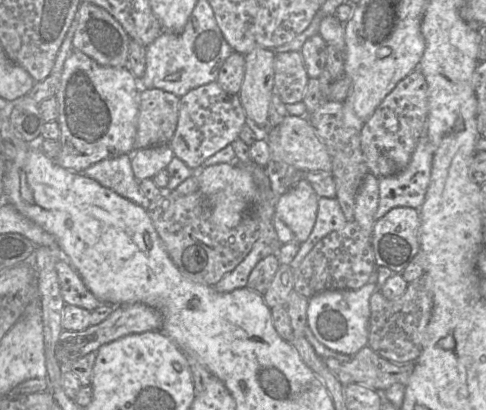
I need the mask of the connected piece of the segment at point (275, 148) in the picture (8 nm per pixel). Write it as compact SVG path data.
M287 115L276 127L260 131L275 160L282 160L302 171L332 172L332 161L325 144L306 116Z

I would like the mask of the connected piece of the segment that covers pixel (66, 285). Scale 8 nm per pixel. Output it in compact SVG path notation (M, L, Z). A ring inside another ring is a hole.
M64 257L56 263L61 295L66 304L79 306L88 311L93 311L103 303L84 284L78 272Z

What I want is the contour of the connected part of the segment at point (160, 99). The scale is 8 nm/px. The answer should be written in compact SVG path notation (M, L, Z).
M142 89L134 149L169 145L177 128L180 98L162 89Z

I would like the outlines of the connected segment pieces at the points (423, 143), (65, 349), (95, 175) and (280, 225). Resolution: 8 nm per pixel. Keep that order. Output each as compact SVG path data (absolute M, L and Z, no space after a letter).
M422 134L406 169L389 177L376 177L379 186L379 203L374 222L395 207L411 207L420 210L430 183L433 146L426 134Z
M143 303L118 305L114 307L112 313L100 324L90 325L83 331L63 330L55 347L55 357L60 363L62 371L64 367L70 367L75 360L91 352L97 352L104 344L129 334L161 330L162 324L163 318L161 313L153 307Z
M123 154L120 156L116 156L113 158L107 158L104 160L101 160L97 163L92 164L88 168L86 168L83 172L77 172L82 173L85 176L92 178L96 180L98 183L100 183L102 186L112 189L115 191L118 195L131 200L132 202L136 203L137 205L141 206L145 210L147 210L150 207L151 201L146 198L143 193L139 189L139 181L136 179L132 167L131 167L131 154Z
M305 179L278 197L274 228L282 244L301 244L307 240L315 225L318 199L319 196Z

